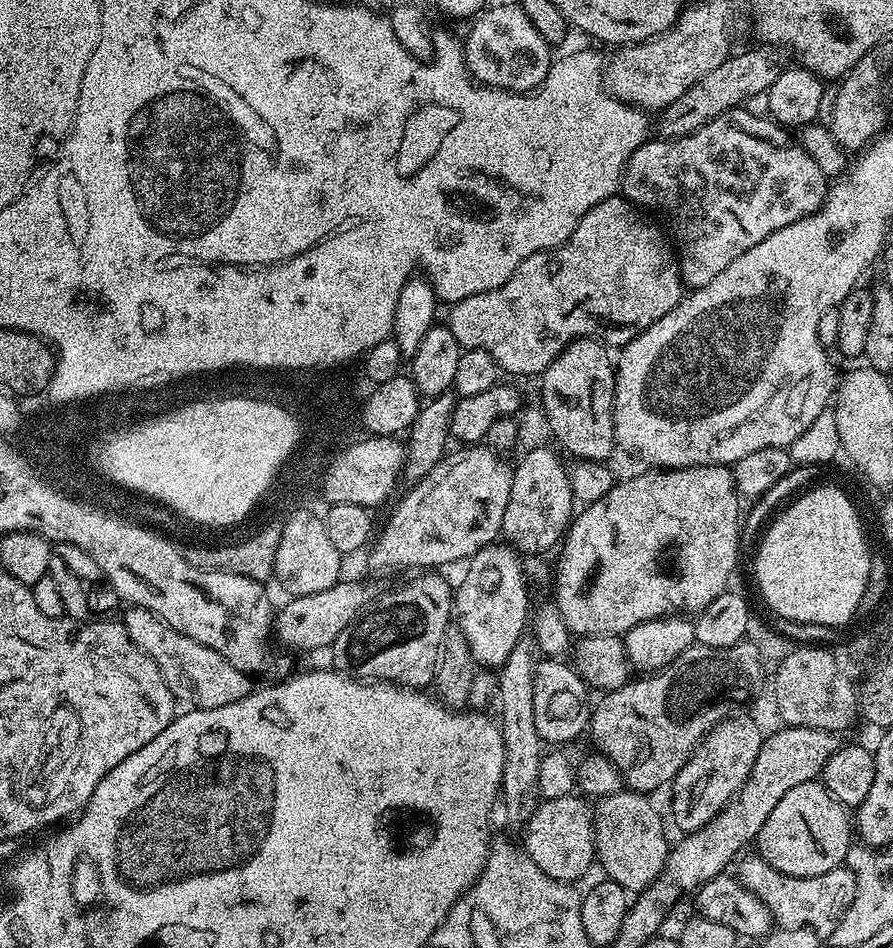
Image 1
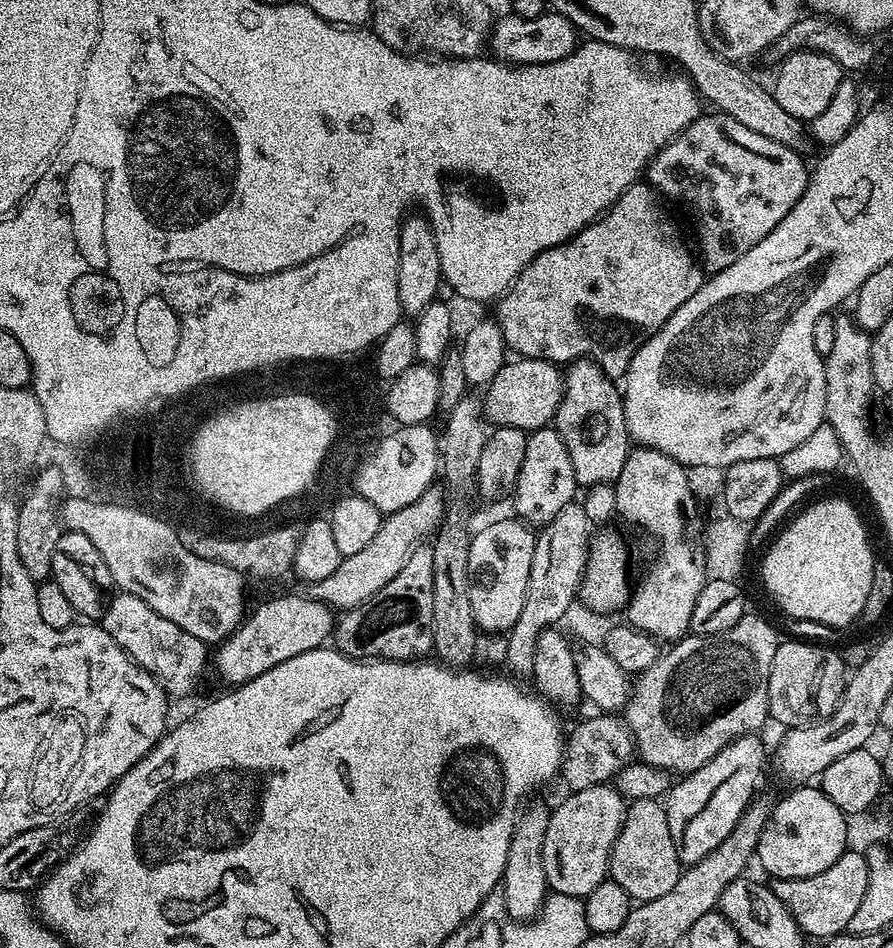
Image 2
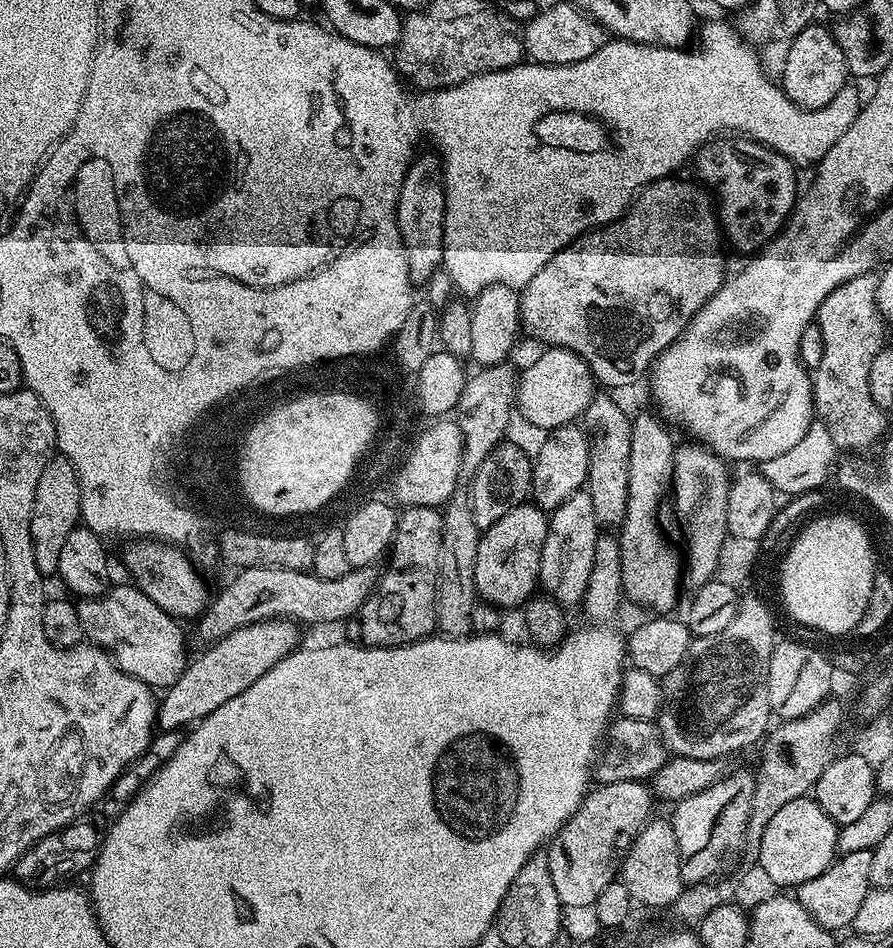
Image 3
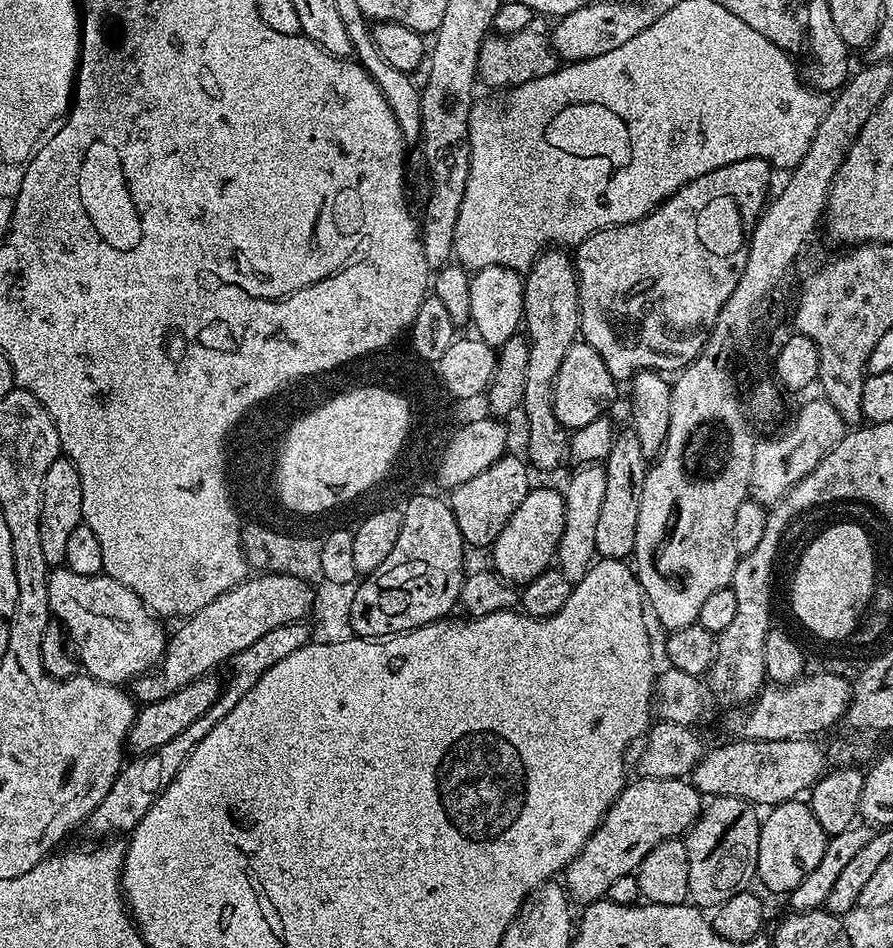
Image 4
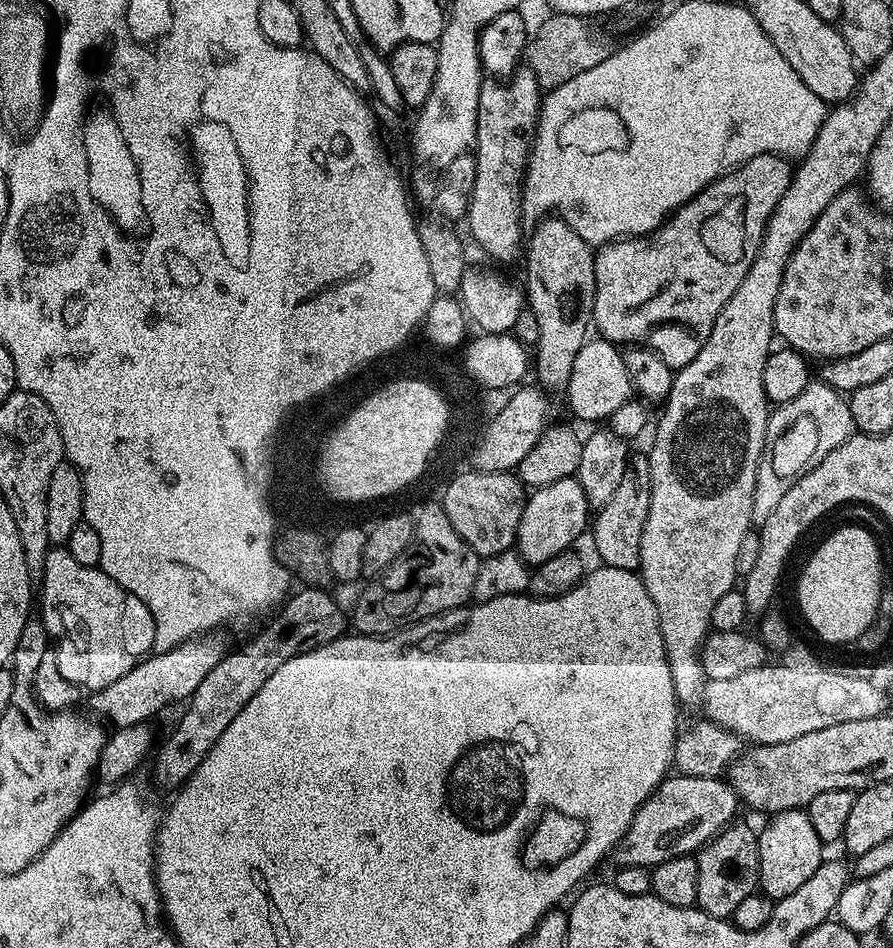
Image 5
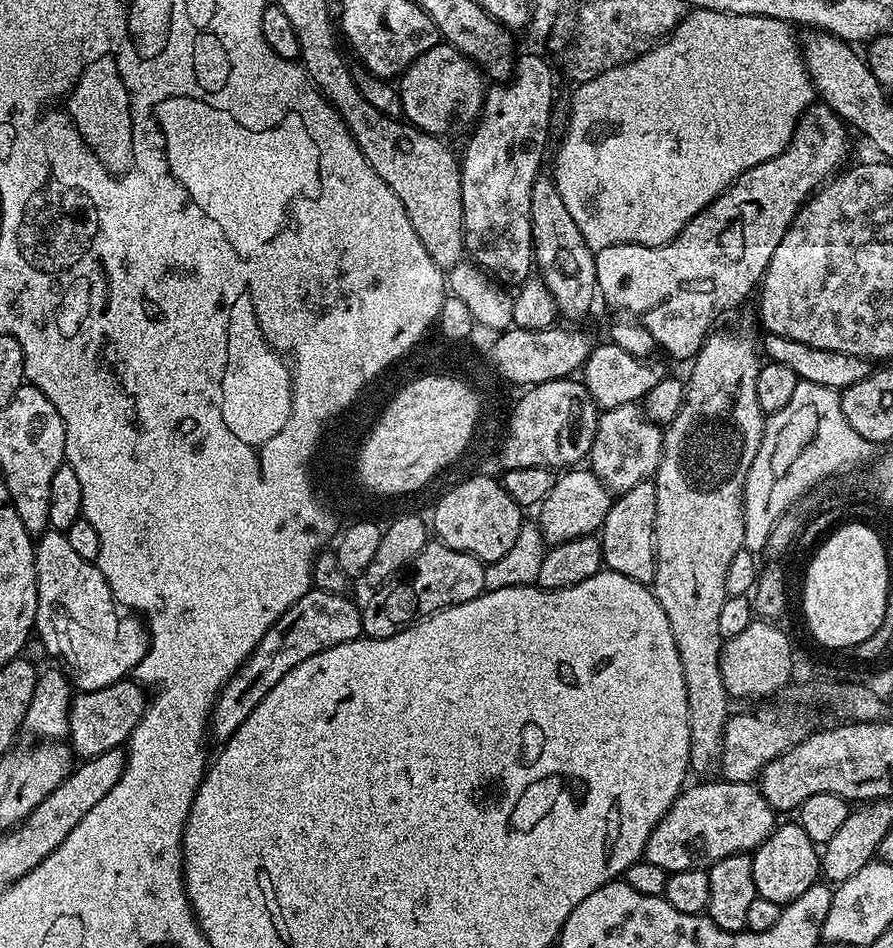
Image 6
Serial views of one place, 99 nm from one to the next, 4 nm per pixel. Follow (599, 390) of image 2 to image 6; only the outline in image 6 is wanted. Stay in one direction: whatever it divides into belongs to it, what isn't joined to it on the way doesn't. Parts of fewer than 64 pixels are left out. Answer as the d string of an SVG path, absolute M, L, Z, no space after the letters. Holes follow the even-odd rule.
M652 480L638 482L630 490L619 493L613 499L610 510L606 514L606 522L600 527L599 537L604 554L604 568L617 572L626 578L634 578L634 582L651 585L656 573L656 511L658 510L658 494Z

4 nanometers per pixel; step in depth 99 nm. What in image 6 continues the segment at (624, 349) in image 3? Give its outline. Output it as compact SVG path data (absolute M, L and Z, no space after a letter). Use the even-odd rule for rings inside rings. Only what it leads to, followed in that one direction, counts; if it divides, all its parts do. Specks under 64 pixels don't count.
M813 102L800 115L800 121L796 123L792 140L786 146L786 150L782 150L782 154L778 154L774 158L770 158L766 162L762 162L758 166L746 170L723 194L718 198L714 198L714 202L710 202L710 206L706 206L697 216L690 218L688 225L671 242L658 246L657 248L642 246L641 244L615 244L614 246L606 246L602 251L596 253L596 287L598 289L599 299L601 301L605 300L610 307L617 308L620 314L627 314L635 323L646 326L646 330L650 330L650 334L654 334L657 345L663 351L665 348L674 359L685 360L685 362L691 361L699 354L700 347L704 345L704 341L708 339L710 333L713 331L714 325L712 323L723 312L734 311L751 292L753 295L757 291L760 281L764 278L764 273L767 272L770 266L770 258L774 258L774 250L778 250L778 246L782 242L786 230L792 225L794 217L800 213L801 206L841 167L839 164L843 162L844 155L848 152L847 131L849 132L849 129L846 127L844 121L840 119L838 114L834 114L834 110L828 108L827 104Z

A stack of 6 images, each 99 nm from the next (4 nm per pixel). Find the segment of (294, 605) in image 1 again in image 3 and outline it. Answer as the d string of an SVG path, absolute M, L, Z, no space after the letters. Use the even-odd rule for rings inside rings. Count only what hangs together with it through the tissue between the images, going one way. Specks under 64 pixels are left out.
M263 620L254 622L250 626L242 626L230 634L226 634L221 640L211 641L205 647L208 648L205 652L200 652L197 656L195 653L189 659L188 665L182 670L182 678L178 678L178 682L171 684L159 697L156 710L159 731L175 732L187 729L189 726L205 720L210 714L214 714L214 710L218 710L218 706L222 706L222 702L230 702L230 698L238 698L238 694L242 694L242 690L246 690L249 686L254 686L254 682L258 678L262 678L262 674L266 674L266 670L270 670L275 664L282 662L282 658L286 658L291 652L297 651L298 645L301 643L301 641L299 642L299 631L301 632L301 629L295 620Z

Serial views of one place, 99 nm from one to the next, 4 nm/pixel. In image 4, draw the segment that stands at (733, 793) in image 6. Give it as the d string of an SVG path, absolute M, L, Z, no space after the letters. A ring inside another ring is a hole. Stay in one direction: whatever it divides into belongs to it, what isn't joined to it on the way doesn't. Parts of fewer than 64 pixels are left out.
M639 777L633 783L627 783L594 834L584 843L582 852L565 868L564 886L569 899L582 906L603 899L611 883L631 875L654 846L687 833L700 816L703 805L700 792L682 778Z

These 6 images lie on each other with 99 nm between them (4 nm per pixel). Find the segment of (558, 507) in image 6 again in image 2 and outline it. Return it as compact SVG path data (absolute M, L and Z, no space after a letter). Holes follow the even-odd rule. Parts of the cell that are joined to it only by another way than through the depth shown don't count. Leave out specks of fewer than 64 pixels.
M519 518L512 520L496 520L493 524L488 524L479 533L478 531L472 537L470 554L468 555L468 579L470 581L470 606L474 609L474 618L476 619L477 629L483 630L488 634L504 634L508 629L518 622L518 614L522 614L522 602L526 602L526 582L530 582L530 562L534 562L534 546L536 545L537 533L529 525L525 524Z

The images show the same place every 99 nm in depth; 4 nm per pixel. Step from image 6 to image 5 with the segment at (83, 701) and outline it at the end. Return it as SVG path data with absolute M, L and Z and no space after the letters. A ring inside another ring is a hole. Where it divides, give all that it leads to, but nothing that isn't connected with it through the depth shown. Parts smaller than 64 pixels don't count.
M201 634L166 652L149 655L136 664L130 674L122 674L122 678L110 682L110 686L99 688L87 697L88 704L92 707L91 715L109 725L112 723L113 729L147 724L153 719L151 716L158 715L163 708L168 708L179 700L191 700L202 678L206 678L206 674L218 666L225 654L226 647L224 648L220 634Z

